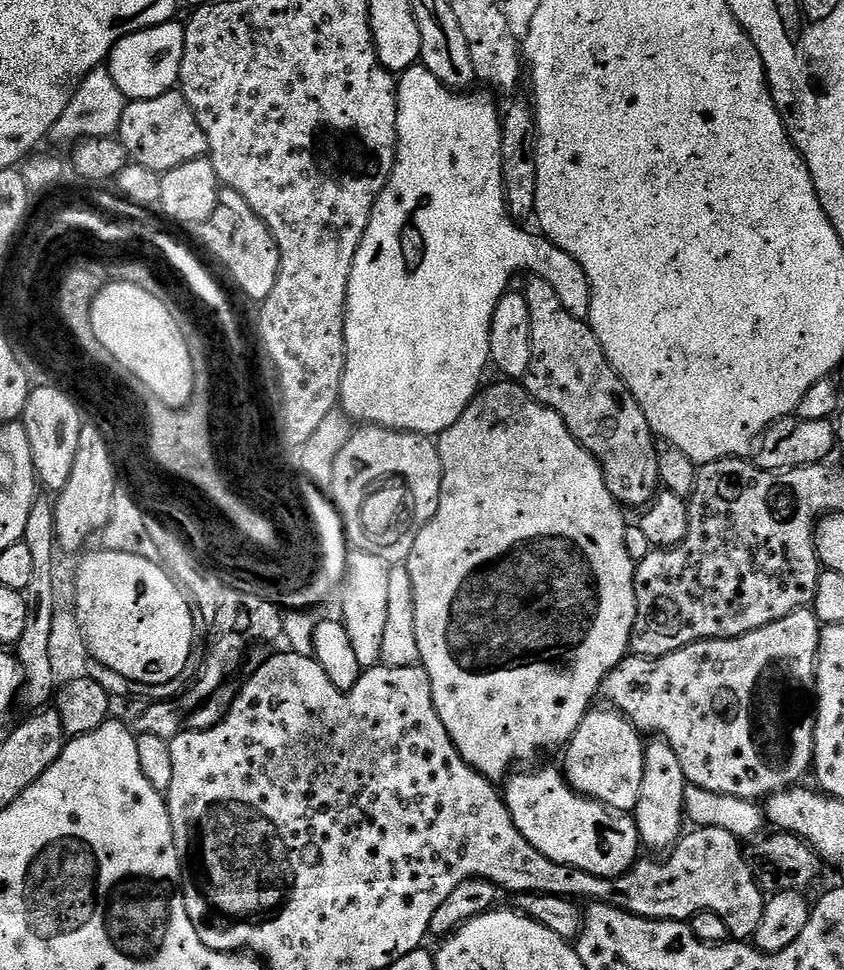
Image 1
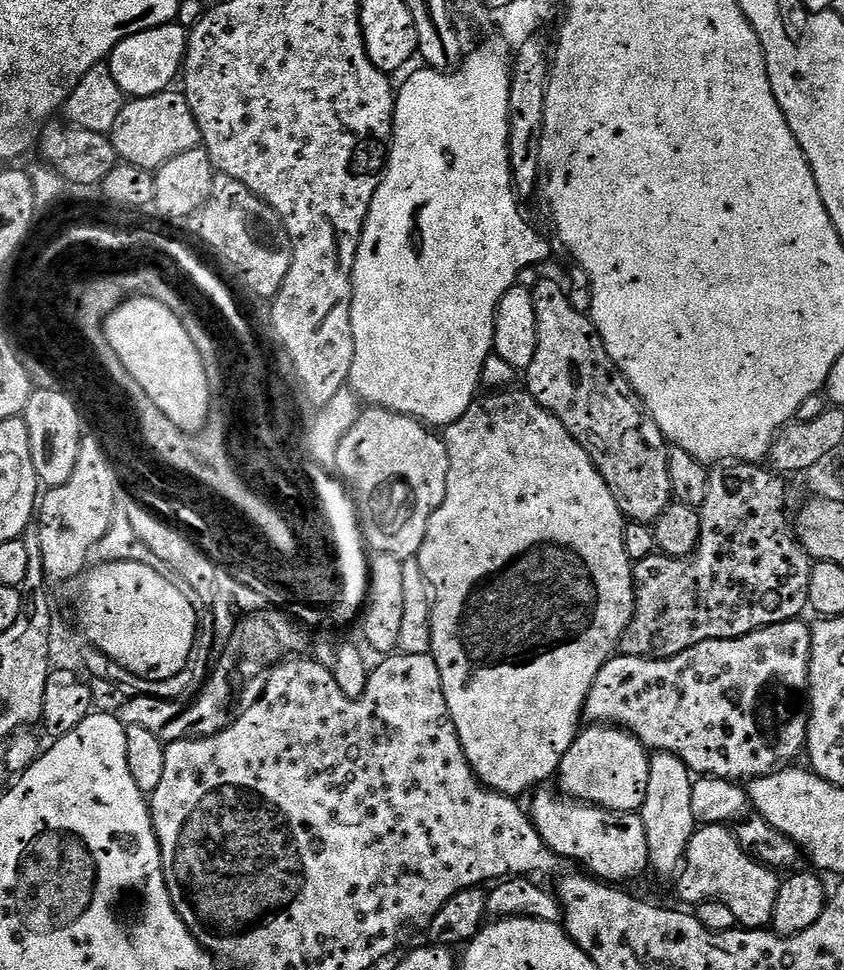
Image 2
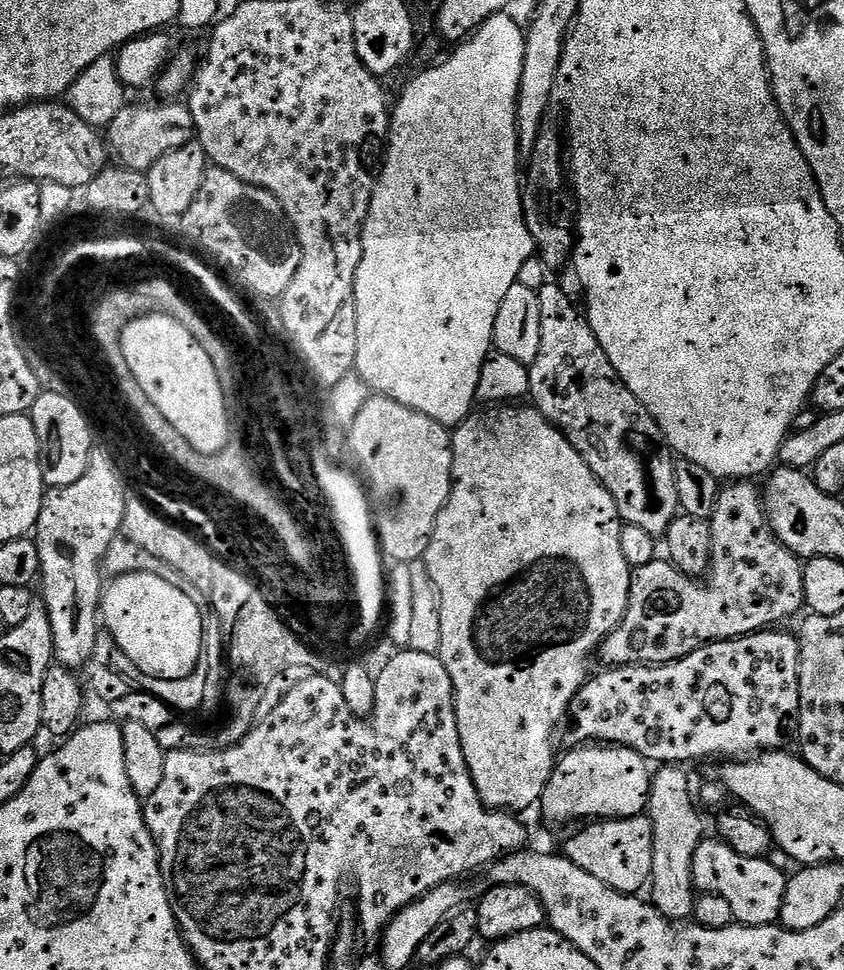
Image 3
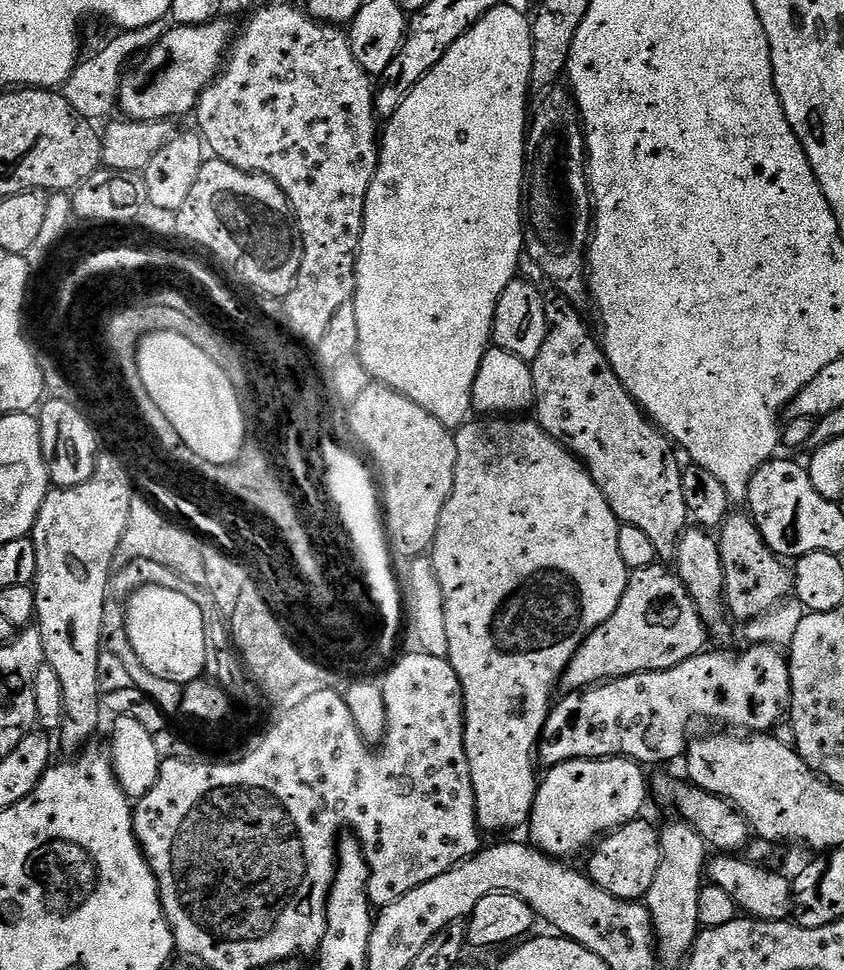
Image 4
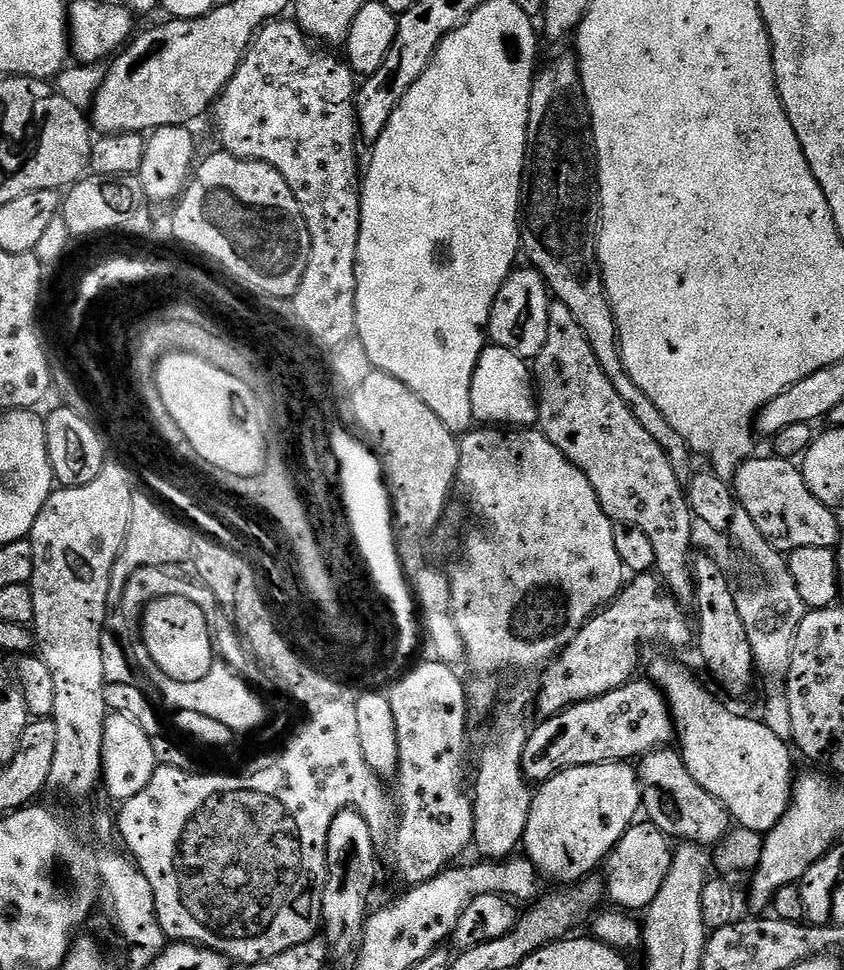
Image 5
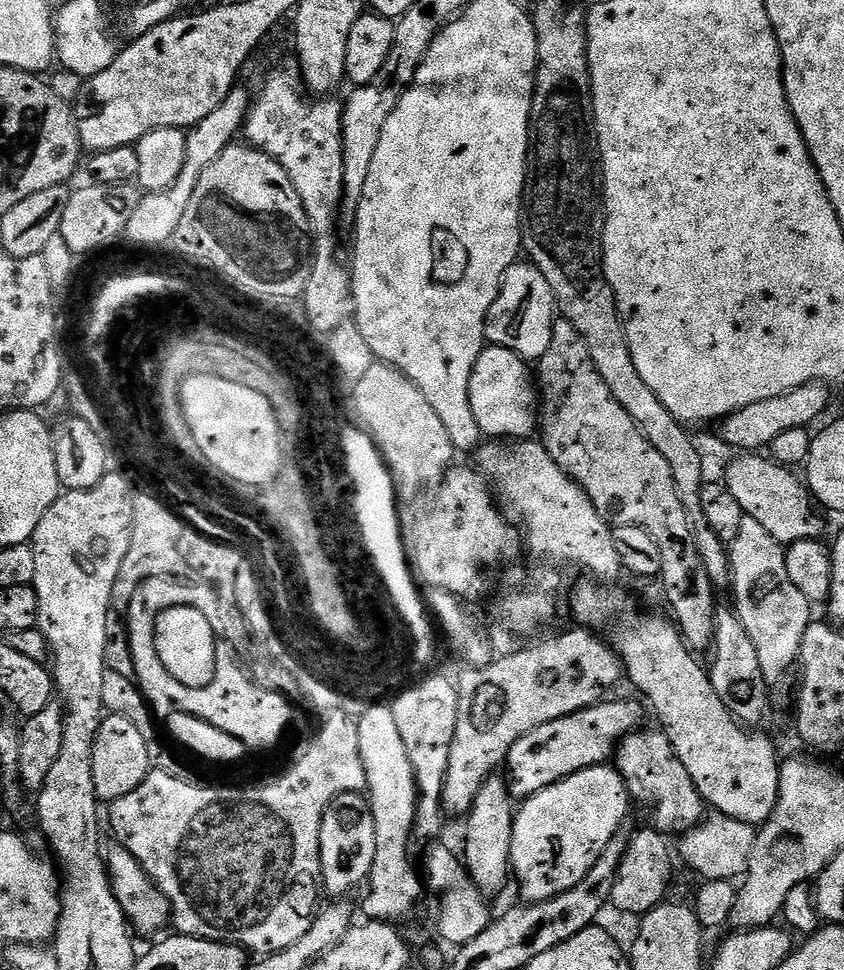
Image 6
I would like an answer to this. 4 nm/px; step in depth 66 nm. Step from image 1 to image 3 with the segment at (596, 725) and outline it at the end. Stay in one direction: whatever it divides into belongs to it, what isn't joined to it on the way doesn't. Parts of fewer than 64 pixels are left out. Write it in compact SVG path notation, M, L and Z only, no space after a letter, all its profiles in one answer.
M593 742L591 744L585 744L583 746L573 747L568 750L568 753L561 755L556 762L556 768L552 772L550 782L546 786L546 790L540 795L540 803L538 805L539 811L544 811L544 816L552 824L568 824L571 820L580 820L579 822L595 822L597 820L621 820L622 818L630 818L631 816L639 816L647 809L648 806L648 795L652 789L652 778L654 775L653 769L651 768L649 761L644 759L642 754L638 754L634 750L629 748L620 748L617 744L602 744L599 742Z

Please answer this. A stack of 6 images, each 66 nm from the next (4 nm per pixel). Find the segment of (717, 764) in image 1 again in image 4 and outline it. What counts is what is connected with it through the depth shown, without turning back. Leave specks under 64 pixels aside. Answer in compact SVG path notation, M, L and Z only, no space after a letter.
M752 644L739 656L736 652L705 650L694 658L686 658L678 666L661 672L630 674L617 680L597 684L579 692L568 692L565 700L555 705L540 735L538 760L545 769L571 760L601 760L611 756L626 756L641 766L668 764L685 755L690 743L688 727L692 720L709 720L725 724L728 730L743 730L748 734L768 734L785 719L792 702L792 669L790 660L772 644Z

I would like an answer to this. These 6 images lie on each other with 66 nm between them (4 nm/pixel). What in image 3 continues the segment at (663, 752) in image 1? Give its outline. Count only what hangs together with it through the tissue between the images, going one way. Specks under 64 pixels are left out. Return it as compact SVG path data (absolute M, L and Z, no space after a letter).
M680 766L661 767L653 775L648 795L646 815L654 830L654 866L650 881L650 902L667 920L684 922L696 911L697 889L692 883L694 854L706 839L704 824L696 813L694 788L688 785L688 776Z

